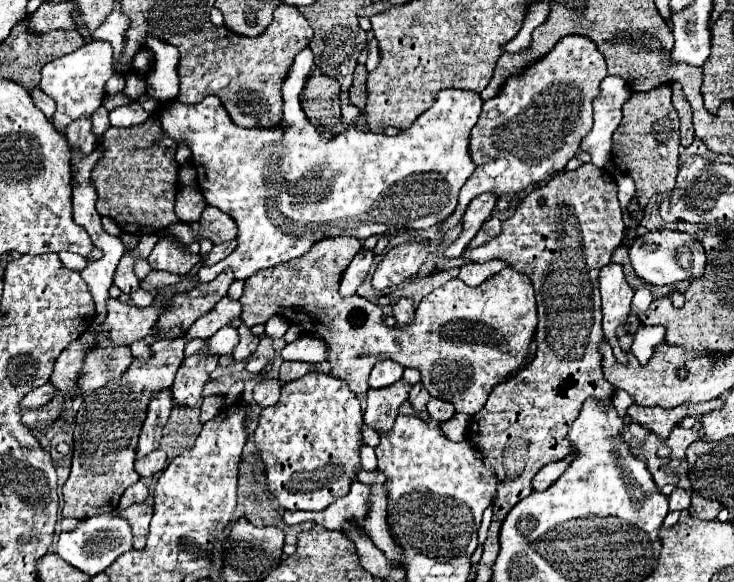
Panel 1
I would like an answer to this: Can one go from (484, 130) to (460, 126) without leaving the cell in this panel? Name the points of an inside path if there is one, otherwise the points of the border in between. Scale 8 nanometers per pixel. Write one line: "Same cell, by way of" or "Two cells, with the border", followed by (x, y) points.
Two cells, with the border (457, 207), (459, 192), (476, 168), (476, 164), (470, 157), (469, 140), (471, 130), (475, 127), (481, 115), (484, 101)

